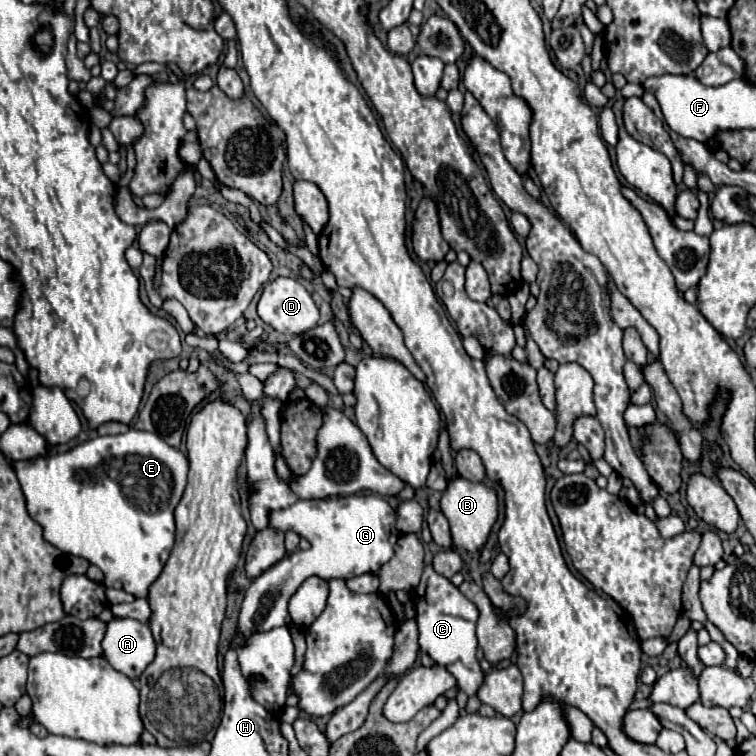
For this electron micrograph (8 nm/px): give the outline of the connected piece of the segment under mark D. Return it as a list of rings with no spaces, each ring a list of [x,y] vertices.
[[[278,277],[264,285],[262,297],[258,301],[258,317],[266,325],[274,327],[276,331],[280,331],[284,335],[300,335],[302,331],[308,331],[310,327],[314,327],[318,323],[320,313],[318,313],[316,303],[312,301],[312,295],[306,291],[306,287],[298,279]]]

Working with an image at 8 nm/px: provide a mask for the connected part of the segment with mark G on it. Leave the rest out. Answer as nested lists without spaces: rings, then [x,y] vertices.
[[[378,495],[296,501],[288,509],[274,511],[270,517],[270,527],[294,531],[308,539],[312,547],[310,551],[294,551],[286,555],[252,581],[244,595],[236,623],[236,633],[240,637],[250,637],[260,631],[288,625],[288,601],[310,575],[318,575],[322,579],[350,579],[354,575],[376,573],[394,555],[394,543],[400,535],[396,529],[396,511]]]

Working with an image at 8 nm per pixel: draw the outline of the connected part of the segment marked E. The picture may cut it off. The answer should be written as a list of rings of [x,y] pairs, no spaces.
[[[128,429],[122,435],[94,437],[64,453],[30,461],[12,461],[26,495],[30,517],[44,527],[44,539],[70,555],[82,557],[104,573],[104,585],[148,597],[150,583],[162,573],[174,545],[174,507],[182,499],[188,475],[186,455],[148,431]]]

